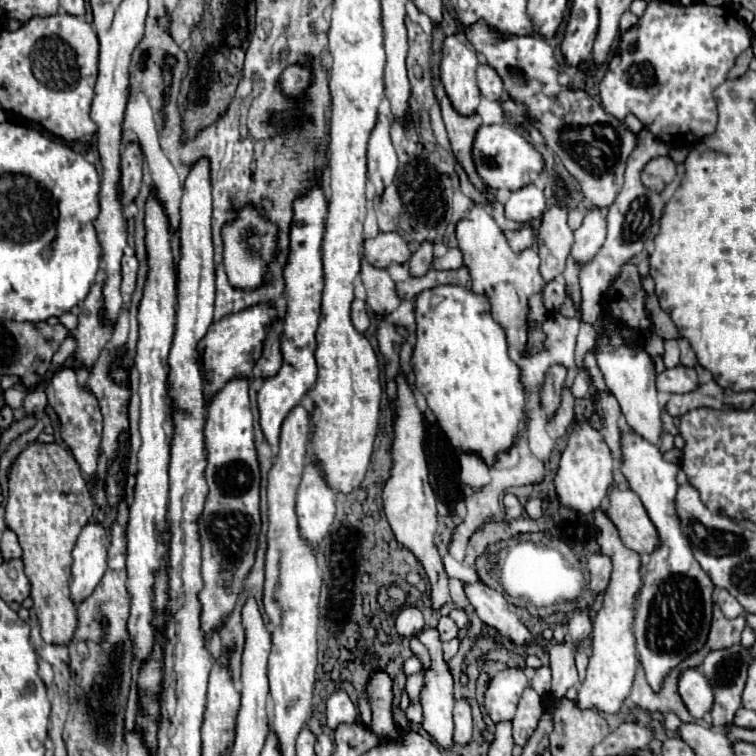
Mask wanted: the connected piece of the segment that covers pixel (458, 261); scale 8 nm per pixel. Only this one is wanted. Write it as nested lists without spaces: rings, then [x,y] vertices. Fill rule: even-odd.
[[[450,247],[446,251],[446,255],[436,257],[434,263],[432,263],[432,267],[440,269],[440,271],[442,269],[460,269],[462,265],[464,265],[464,257],[462,257],[462,251],[458,247]]]

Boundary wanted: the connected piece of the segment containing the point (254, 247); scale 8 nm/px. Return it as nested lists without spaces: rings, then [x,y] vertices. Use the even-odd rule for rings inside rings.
[[[246,205],[238,213],[236,221],[232,221],[222,229],[222,239],[224,239],[224,267],[230,283],[240,289],[258,287],[266,273],[266,265],[274,259],[276,225],[272,225],[256,207]]]

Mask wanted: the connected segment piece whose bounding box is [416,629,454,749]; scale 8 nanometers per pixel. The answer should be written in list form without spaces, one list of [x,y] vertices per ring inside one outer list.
[[[436,629],[430,631],[420,631],[418,641],[426,645],[426,649],[430,651],[432,657],[432,669],[426,671],[426,687],[422,691],[422,707],[424,707],[424,729],[436,739],[436,743],[444,749],[448,749],[452,745],[452,735],[454,735],[454,723],[452,723],[452,709],[454,709],[454,681],[452,681],[452,673],[448,669],[448,663],[442,659],[442,641],[438,637]]]

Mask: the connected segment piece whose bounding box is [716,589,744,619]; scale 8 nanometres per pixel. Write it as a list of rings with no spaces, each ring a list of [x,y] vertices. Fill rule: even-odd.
[[[720,591],[718,593],[718,599],[716,599],[716,605],[722,609],[722,613],[724,613],[724,617],[726,619],[736,619],[738,615],[742,615],[744,613],[744,609],[742,609],[742,605],[728,593],[728,591]]]

